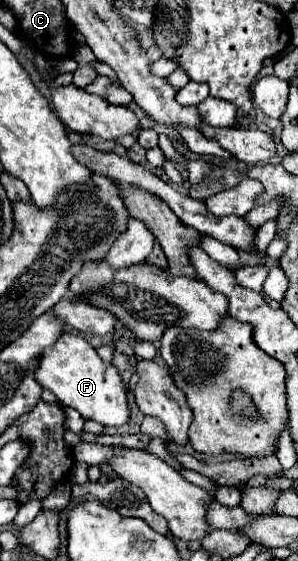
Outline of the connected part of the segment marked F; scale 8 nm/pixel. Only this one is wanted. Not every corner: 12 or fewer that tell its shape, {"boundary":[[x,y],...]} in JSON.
{"boundary":[[60,334],[34,378],[102,426],[130,412],[122,378],[78,334]]}

